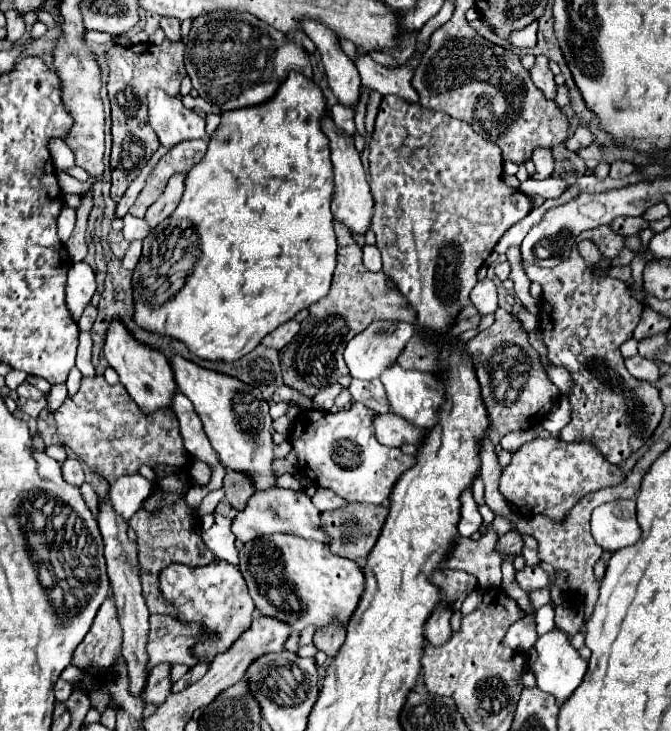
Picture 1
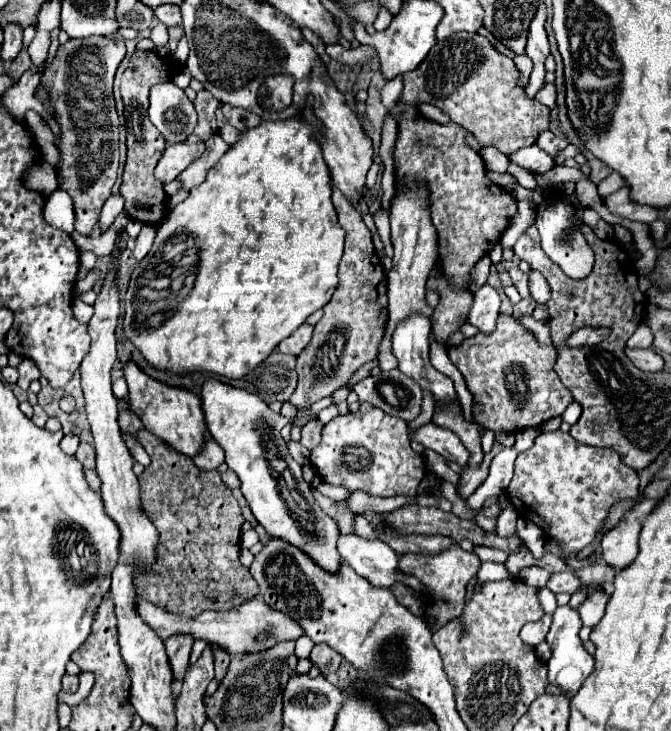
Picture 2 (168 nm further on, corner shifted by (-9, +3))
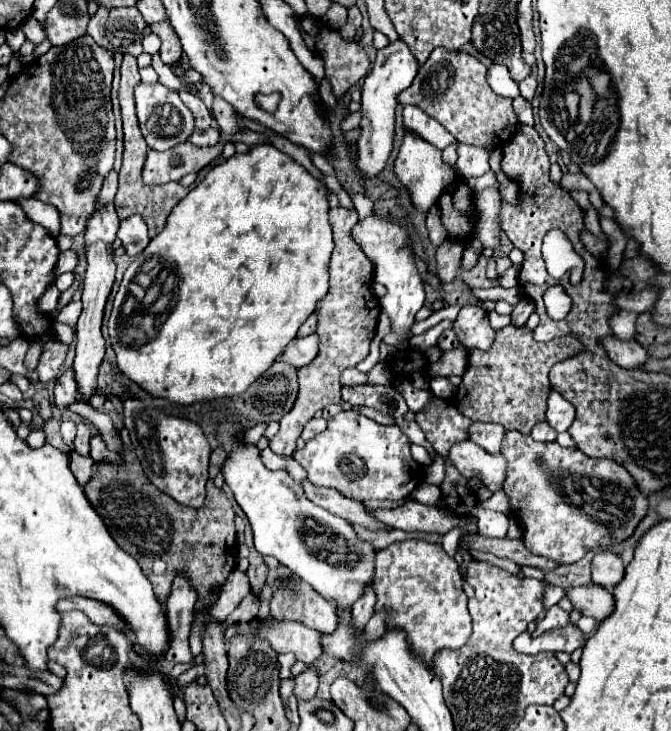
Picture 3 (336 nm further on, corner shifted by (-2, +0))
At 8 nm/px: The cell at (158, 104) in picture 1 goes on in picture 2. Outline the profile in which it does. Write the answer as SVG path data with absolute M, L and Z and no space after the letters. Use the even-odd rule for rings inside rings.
M172 82L150 88L150 120L168 144L184 142L192 134L198 114L188 96Z

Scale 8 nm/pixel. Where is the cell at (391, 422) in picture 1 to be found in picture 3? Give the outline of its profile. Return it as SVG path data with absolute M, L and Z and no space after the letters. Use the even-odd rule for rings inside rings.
M465 441L453 445L449 457L463 477L467 479L479 477L481 483L491 491L503 489L503 481L507 475L507 461L501 453L491 455L473 441Z

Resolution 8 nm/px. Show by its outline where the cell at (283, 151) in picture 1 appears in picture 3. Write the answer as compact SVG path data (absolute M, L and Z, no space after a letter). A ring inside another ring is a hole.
M257 145L249 153L233 155L225 163L213 167L209 175L193 191L189 191L189 195L179 205L175 205L163 231L155 239L151 239L151 243L137 255L137 259L125 271L107 325L119 371L125 377L129 377L133 383L137 383L143 391L151 393L153 397L163 397L177 405L193 405L197 401L241 395L251 383L255 383L273 365L273 361L283 353L287 343L297 337L299 327L315 311L317 301L325 297L329 289L327 269L333 251L333 237L331 237L327 211L329 205L327 205L325 183L315 179L307 169L303 169L299 163L295 163L289 155L281 153L273 145ZM133 285L149 285L149 289L145 289L139 297L135 297ZM135 309L141 309L141 315L135 315Z

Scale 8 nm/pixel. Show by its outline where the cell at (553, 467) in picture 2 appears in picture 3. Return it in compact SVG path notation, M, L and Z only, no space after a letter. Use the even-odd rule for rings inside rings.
M507 431L503 451L507 459L505 493L509 495L513 513L523 521L523 543L535 555L549 557L559 563L577 563L593 547L609 549L633 535L641 519L647 515L649 501L637 489L629 471L611 459L593 459L579 449L565 449L557 443L539 443L519 431Z

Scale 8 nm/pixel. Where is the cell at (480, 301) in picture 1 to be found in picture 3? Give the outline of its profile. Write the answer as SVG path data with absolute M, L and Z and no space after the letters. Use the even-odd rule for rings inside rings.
M471 303L463 305L463 309L459 311L453 331L457 333L457 339L465 349L487 351L495 339L495 331L489 325L487 311Z

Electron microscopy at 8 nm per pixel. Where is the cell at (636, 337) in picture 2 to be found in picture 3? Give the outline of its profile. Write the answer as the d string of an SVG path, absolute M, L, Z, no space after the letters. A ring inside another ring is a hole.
M621 309L621 315L611 315L611 327L613 327L613 335L619 339L633 339L635 335L635 321L637 321L637 313L633 311L625 311Z

